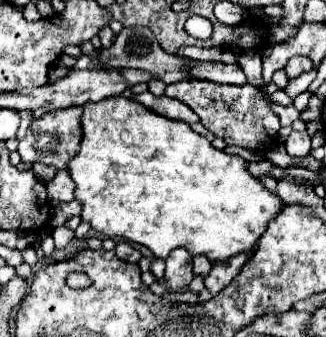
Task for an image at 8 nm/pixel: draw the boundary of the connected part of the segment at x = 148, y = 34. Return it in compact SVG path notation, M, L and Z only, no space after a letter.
M126 27L114 41L110 49L100 49L100 59L108 67L132 67L132 69L142 69L164 83L178 83L178 81L192 81L192 79L206 79L214 83L226 83L226 85L244 85L246 75L240 69L238 63L234 65L224 65L224 63L208 63L208 61L192 61L188 57L180 55L170 55L166 53L158 43L156 37L148 27Z

